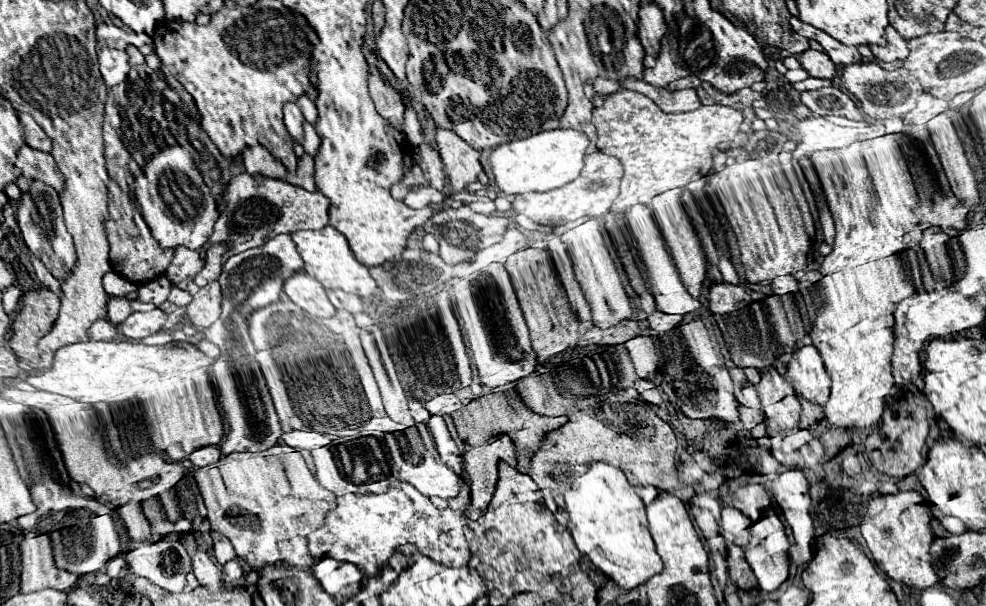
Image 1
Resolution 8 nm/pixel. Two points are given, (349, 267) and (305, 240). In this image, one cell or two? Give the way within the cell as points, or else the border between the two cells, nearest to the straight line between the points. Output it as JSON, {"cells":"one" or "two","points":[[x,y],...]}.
{"cells":"one","points":[[327,253]]}

